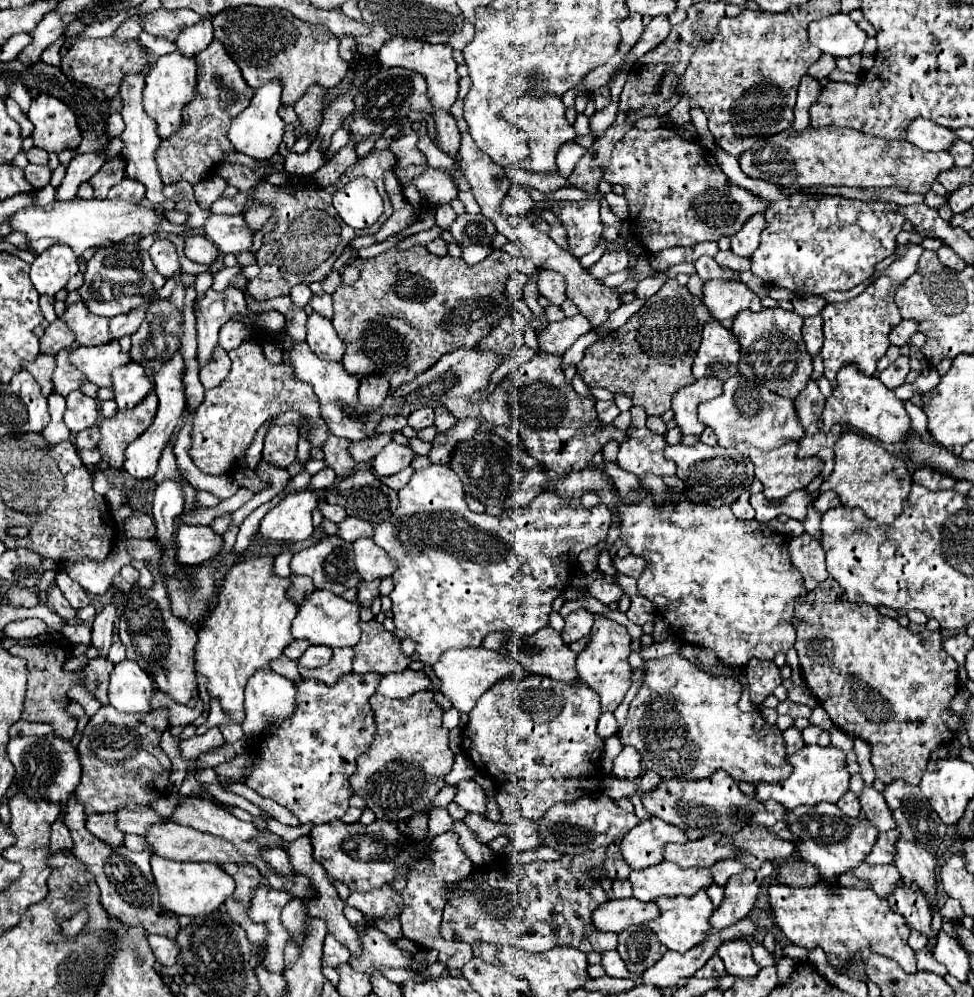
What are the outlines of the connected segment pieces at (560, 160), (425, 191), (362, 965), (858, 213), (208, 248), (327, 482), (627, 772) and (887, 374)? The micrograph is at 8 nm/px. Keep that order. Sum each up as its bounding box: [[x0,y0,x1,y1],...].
[[556,140,587,178],[413,167,457,207],[349,927,413,973],[715,149,905,295],[185,235,219,265],[309,467,335,491],[613,745,641,779],[879,355,911,389]]

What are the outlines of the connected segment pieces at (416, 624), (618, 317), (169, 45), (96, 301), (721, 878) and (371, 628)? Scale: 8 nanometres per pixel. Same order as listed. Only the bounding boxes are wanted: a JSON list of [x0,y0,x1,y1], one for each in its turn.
[[373,465,611,665],[595,299,645,337],[141,33,177,55],[79,243,165,319],[711,859,745,887],[353,619,411,675]]

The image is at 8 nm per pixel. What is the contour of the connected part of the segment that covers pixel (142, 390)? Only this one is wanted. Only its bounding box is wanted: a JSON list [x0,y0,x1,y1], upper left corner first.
[113,363,153,409]

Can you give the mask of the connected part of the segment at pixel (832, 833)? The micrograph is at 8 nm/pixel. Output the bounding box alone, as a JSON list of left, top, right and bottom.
[785,803,879,881]

